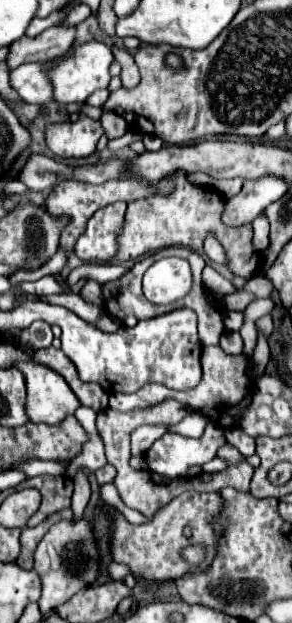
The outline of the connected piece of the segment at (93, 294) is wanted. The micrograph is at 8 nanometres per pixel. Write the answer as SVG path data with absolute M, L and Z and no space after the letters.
M87 281L81 289L81 297L87 299L89 303L97 305L97 307L103 307L105 305L105 299L103 299L103 291L101 291L101 285L95 283L95 281Z

